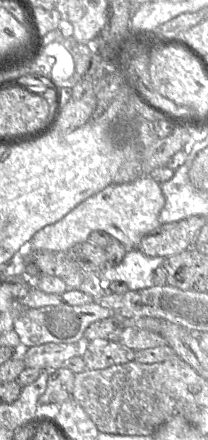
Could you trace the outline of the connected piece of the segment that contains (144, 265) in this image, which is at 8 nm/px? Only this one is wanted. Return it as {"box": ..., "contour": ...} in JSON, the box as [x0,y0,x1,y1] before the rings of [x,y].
{"box":[99,249,165,291],"contour":[[[138,249],[128,250],[122,262],[116,266],[105,267],[99,276],[106,284],[122,281],[129,290],[138,291],[154,286],[153,272],[163,267],[165,258],[150,257]]]}

